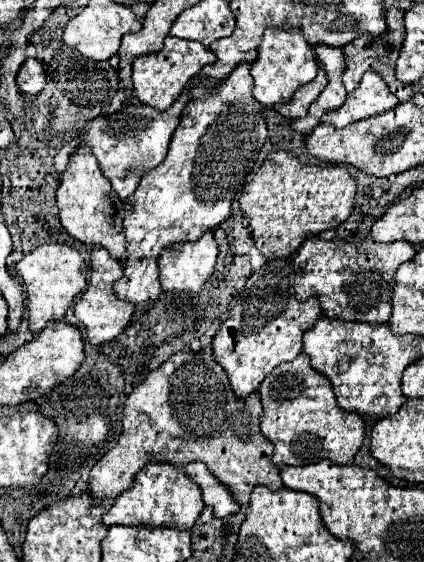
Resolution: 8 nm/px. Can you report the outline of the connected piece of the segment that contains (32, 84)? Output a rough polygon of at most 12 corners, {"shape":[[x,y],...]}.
{"shape":[[27,58],[17,72],[23,94],[45,88],[45,70],[39,60]]}

